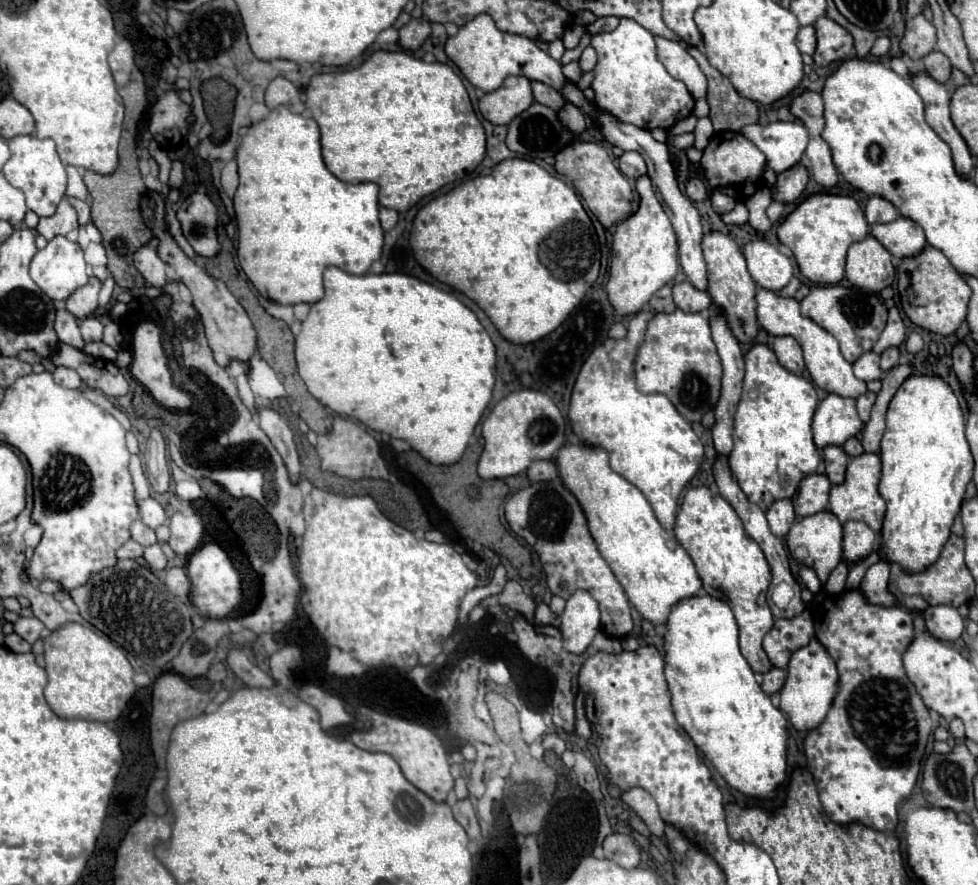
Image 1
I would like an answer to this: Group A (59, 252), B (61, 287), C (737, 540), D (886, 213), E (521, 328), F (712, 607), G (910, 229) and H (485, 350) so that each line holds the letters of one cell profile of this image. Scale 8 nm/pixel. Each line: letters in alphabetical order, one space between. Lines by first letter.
A B
C
D
E
F
G
H

